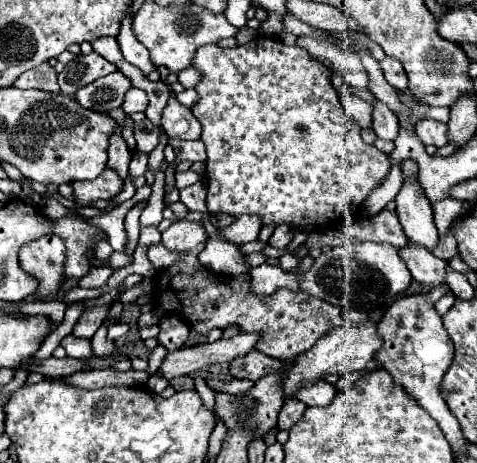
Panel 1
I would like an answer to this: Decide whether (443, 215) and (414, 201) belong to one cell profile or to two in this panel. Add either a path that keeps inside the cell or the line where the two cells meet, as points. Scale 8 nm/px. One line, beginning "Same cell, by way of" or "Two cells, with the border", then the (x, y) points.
Two cells, with the border (431, 203), (433, 221), (435, 221), (435, 225), (439, 235)

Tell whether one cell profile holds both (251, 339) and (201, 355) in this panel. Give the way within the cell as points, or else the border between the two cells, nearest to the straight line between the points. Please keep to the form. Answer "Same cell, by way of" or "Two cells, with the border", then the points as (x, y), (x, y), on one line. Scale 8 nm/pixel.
Same cell, by way of (226, 350)

